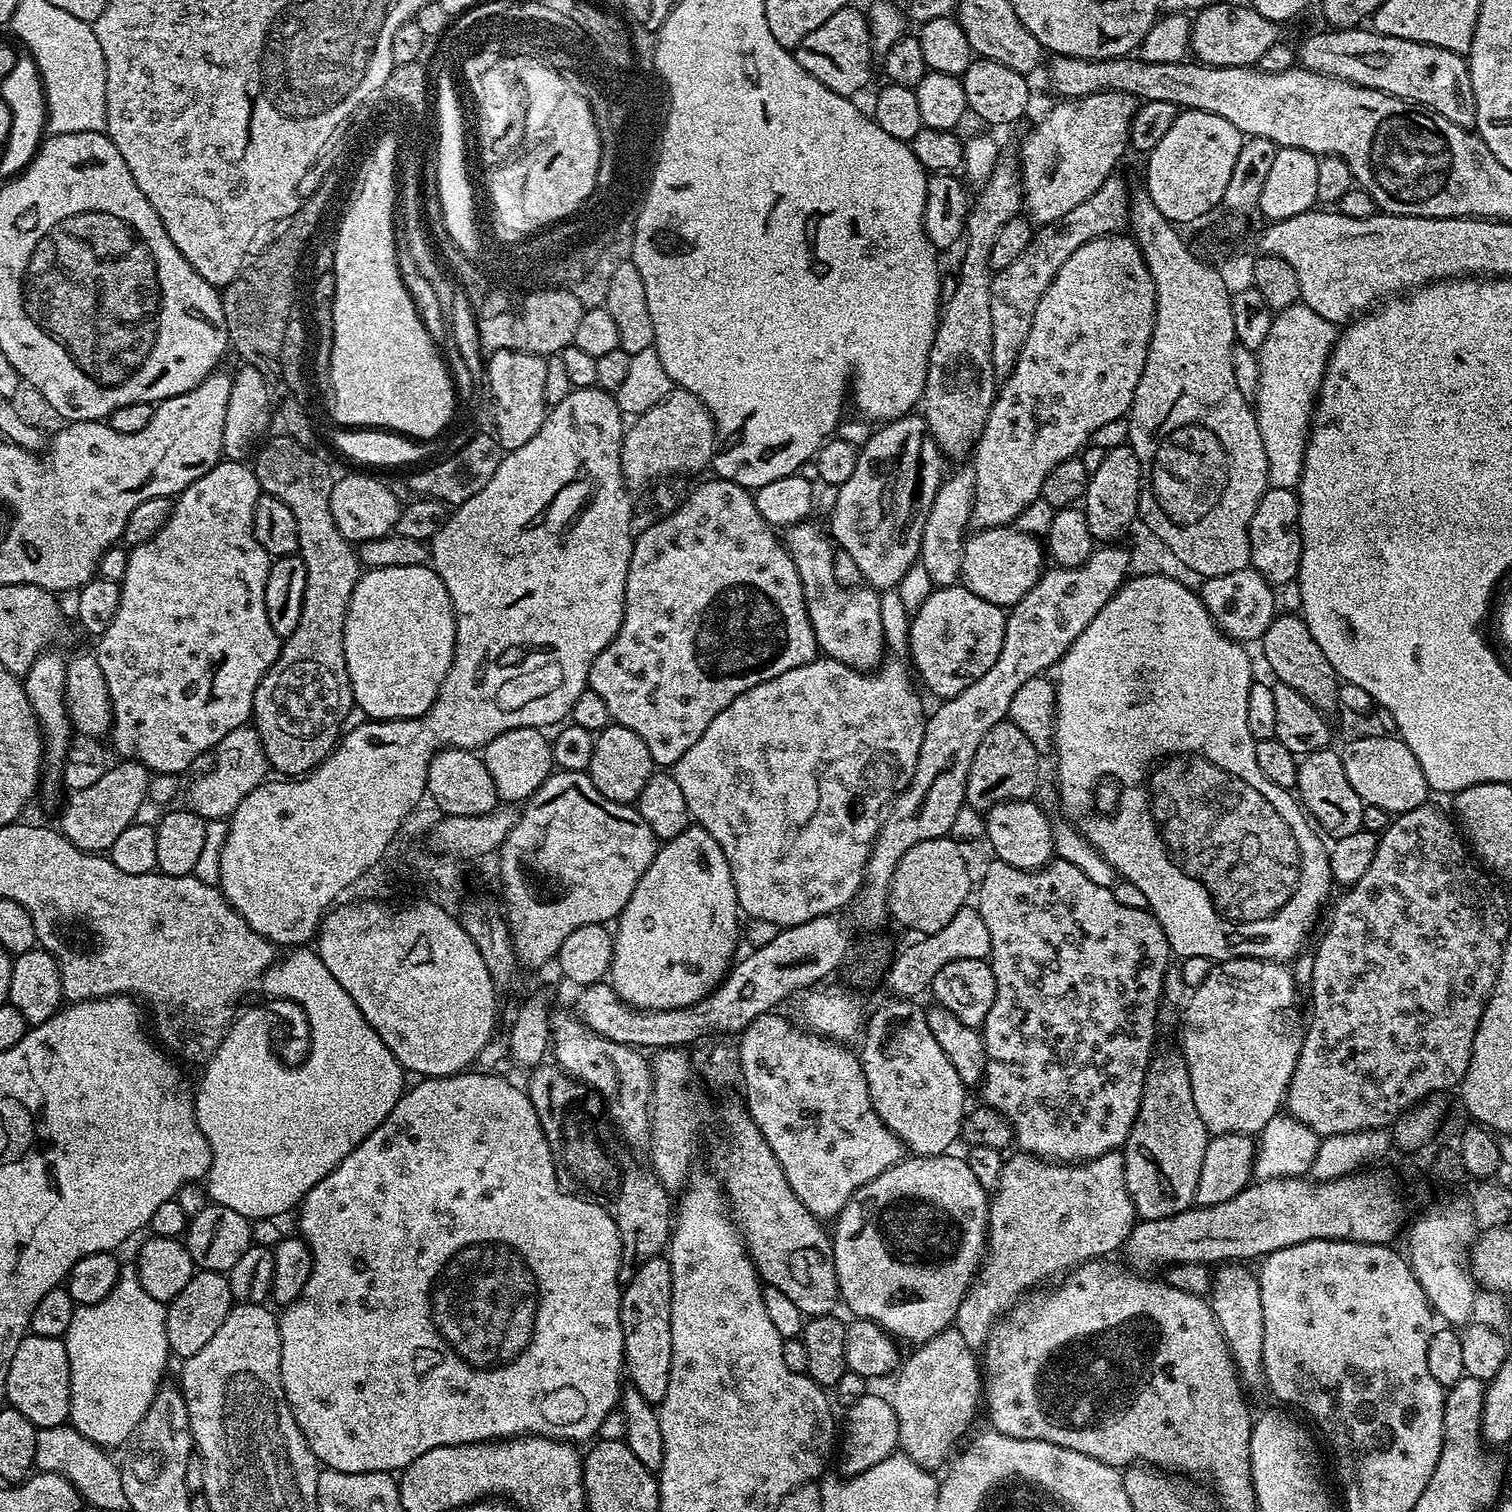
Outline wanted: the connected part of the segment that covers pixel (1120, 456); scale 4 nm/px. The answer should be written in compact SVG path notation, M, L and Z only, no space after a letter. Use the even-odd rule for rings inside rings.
M1128 444L1109 448L1102 458L1102 466L1090 473L1088 489L1082 497L1082 511L1090 526L1090 534L1096 542L1116 542L1120 535L1138 520L1137 508L1140 496L1140 470L1138 458Z

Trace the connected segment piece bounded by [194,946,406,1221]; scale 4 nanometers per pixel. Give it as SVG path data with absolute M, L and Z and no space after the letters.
M308 946L297 947L287 954L289 956L285 960L283 957L271 964L265 970L262 979L268 983L268 988L272 988L272 992L284 992L284 996L296 996L296 1000L304 1000L304 1008L308 1008L308 1016L312 1016L312 1032L316 1032L316 1048L312 1048L312 1060L308 1060L307 1066L298 1066L297 1068L287 1068L280 1064L244 1064L244 1024L234 1022L228 1027L228 1033L222 1038L218 1050L203 1065L204 1077L200 1080L200 1089L197 1087L194 1092L196 1121L206 1142L210 1142L210 1150L212 1151L212 1165L206 1177L207 1199L211 1203L221 1204L227 1209L234 1210L235 1213L244 1215L248 1221L280 1218L283 1212L290 1211L295 1204L299 1205L306 1193L314 1190L314 1186L318 1186L318 1182L322 1182L322 1178L326 1178L326 1174L330 1174L340 1165L342 1158L346 1158L346 1154L353 1152L388 1117L390 1110L394 1110L398 1098L403 1096L406 1091L404 1069L394 1058L394 1054L390 1054L386 1042L382 1042L382 1038L372 1029L370 1022L366 1022L366 1018L362 1014L362 1010L358 1010L354 998L350 998L350 994L346 994L346 990L342 990L338 978L334 978L334 974L330 974L330 970L326 970L322 958L317 956L315 951Z

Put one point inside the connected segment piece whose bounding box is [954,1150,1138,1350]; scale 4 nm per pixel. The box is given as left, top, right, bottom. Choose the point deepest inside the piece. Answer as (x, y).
(1044, 1217)

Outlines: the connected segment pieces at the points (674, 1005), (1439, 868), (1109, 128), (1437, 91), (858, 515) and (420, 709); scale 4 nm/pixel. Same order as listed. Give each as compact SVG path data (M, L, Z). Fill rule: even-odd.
M690 826L678 838L663 841L614 927L610 983L618 998L633 1008L654 1010L682 1009L704 1000L724 979L737 955L736 939L742 936L736 877L726 862L726 854L722 854L722 846L710 838L703 826Z
M1431 803L1418 806L1409 812L1401 812L1379 833L1378 850L1374 862L1358 878L1358 882L1347 889L1348 892L1336 904L1328 929L1313 951L1314 968L1312 993L1312 1017L1307 1017L1306 1031L1294 1074L1288 1083L1286 1097L1287 1115L1306 1122L1314 1134L1321 1138L1330 1135L1344 1135L1351 1132L1387 1129L1409 1108L1436 1093L1447 1093L1447 1088L1455 1089L1470 1066L1470 1054L1474 1046L1474 1034L1484 1013L1490 994L1500 973L1500 963L1504 953L1504 943L1510 934L1508 928L1508 900L1497 881L1473 857L1458 831L1457 825L1444 812L1432 808Z
M1099 92L1080 100L1061 99L1032 129L1020 144L1020 182L1024 190L1023 207L1037 225L1043 226L1070 214L1117 171L1116 163L1129 151L1128 134L1138 107L1137 97L1125 92Z
M1368 26L1327 31L1316 32L1298 44L1299 67L1397 96L1450 118L1450 122L1458 126L1475 129L1474 90L1468 65L1461 53L1422 42L1410 42L1406 38L1387 36Z
M909 414L901 416L898 420L887 421L883 426L877 427L873 431L870 442L866 442L858 449L858 466L854 466L854 474L850 474L850 478L846 478L846 482L835 489L836 501L832 504L830 535L838 545L839 551L841 553L844 551L852 559L853 566L864 575L863 583L865 585L877 590L885 590L884 588L888 588L888 590L895 589L896 585L900 583L900 579L906 574L906 570L910 570L910 566L919 561L920 547L922 546L922 526L924 525L930 502L937 490L940 489L940 481L945 475L946 467L944 468L944 464L946 465L945 457L936 444L935 438L928 432L928 423L924 421L923 415L920 414Z
M427 563L418 566L390 566L389 568L369 568L361 575L360 581L354 586L354 594L350 594L350 606L346 610L344 623L344 653L346 654L346 670L352 687L352 699L355 707L364 711L368 720L415 720L438 698L438 690L446 678L452 665L456 649L456 615L450 594L438 578L438 574Z

